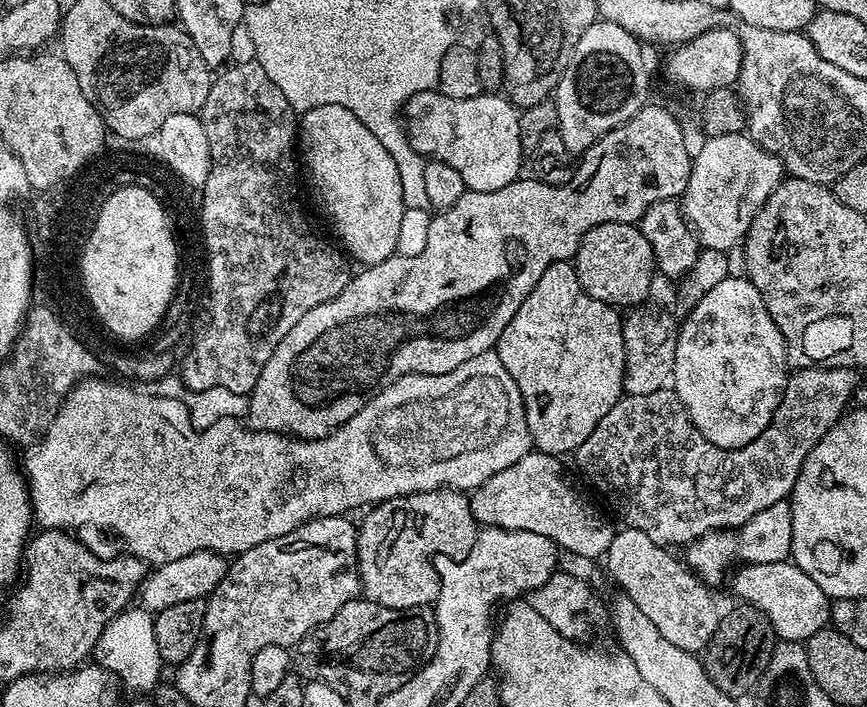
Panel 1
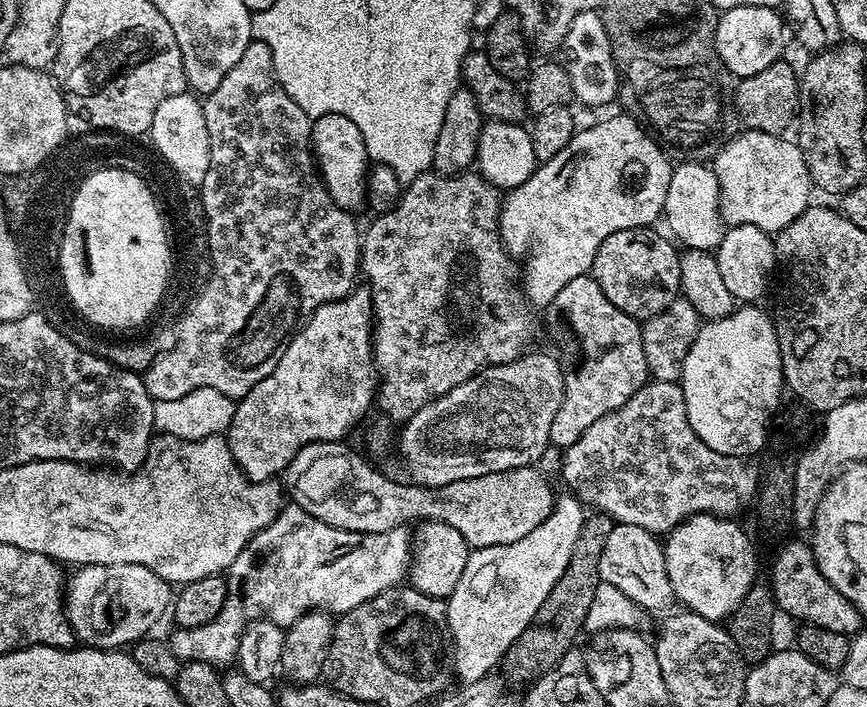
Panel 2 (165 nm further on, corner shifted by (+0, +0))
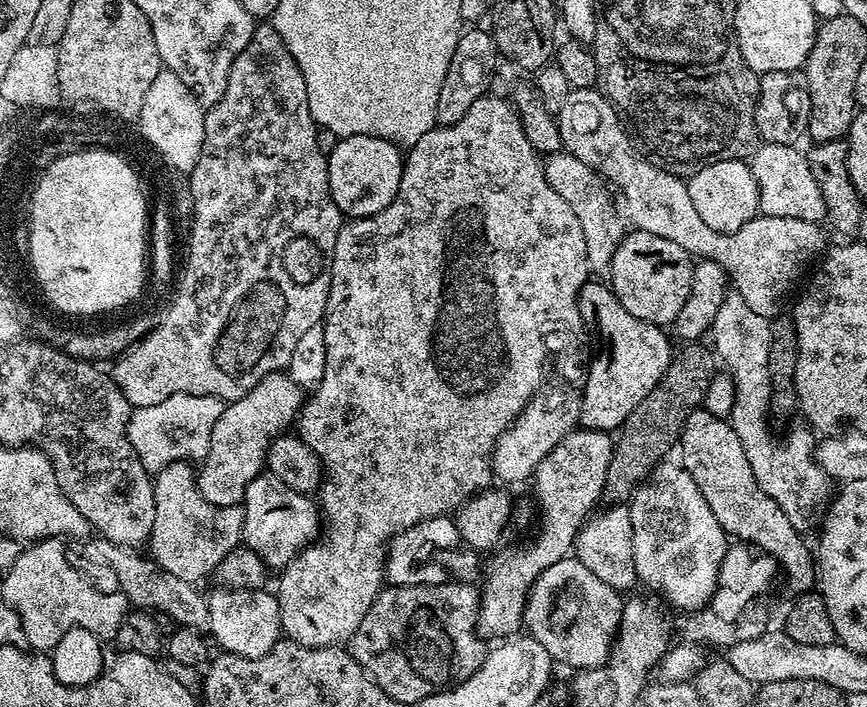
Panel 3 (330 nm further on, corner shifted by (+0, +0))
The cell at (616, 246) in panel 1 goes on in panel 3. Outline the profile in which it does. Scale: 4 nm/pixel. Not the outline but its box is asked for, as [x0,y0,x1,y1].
[610,230,693,326]

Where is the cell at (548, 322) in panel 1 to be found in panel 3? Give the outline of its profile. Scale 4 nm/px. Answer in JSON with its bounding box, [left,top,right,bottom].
[579,287,674,433]

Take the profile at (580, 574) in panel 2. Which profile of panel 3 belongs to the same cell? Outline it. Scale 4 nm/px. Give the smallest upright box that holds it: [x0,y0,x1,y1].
[603,342,718,501]

